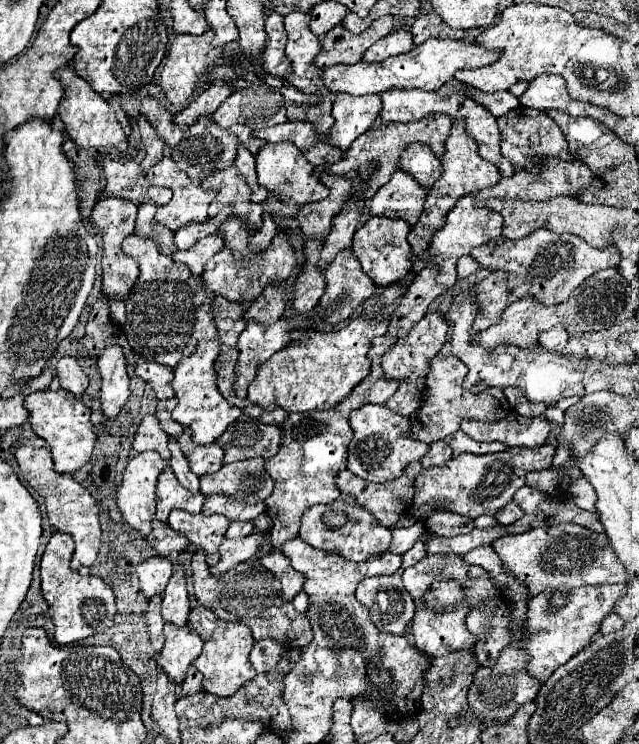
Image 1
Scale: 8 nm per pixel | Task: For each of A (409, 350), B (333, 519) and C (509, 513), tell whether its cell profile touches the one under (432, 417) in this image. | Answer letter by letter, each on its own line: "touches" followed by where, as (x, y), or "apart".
A: touches (423, 381)
B: apart
C: apart

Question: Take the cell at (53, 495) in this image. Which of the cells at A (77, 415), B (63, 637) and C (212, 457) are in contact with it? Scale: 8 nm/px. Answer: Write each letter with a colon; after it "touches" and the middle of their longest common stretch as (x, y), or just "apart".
A: touches (53, 462)
B: touches (73, 548)
C: apart

